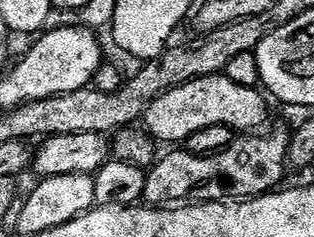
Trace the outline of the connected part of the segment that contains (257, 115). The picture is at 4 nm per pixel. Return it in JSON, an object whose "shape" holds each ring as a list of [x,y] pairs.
{"shape":[[[224,74],[205,76],[160,94],[160,98],[156,98],[152,106],[148,106],[144,127],[162,146],[181,145],[192,134],[196,134],[196,130],[208,130],[208,126],[221,124],[233,128],[235,133],[250,134],[261,129],[258,127],[266,120],[265,99],[267,97],[258,88],[240,86]]]}

